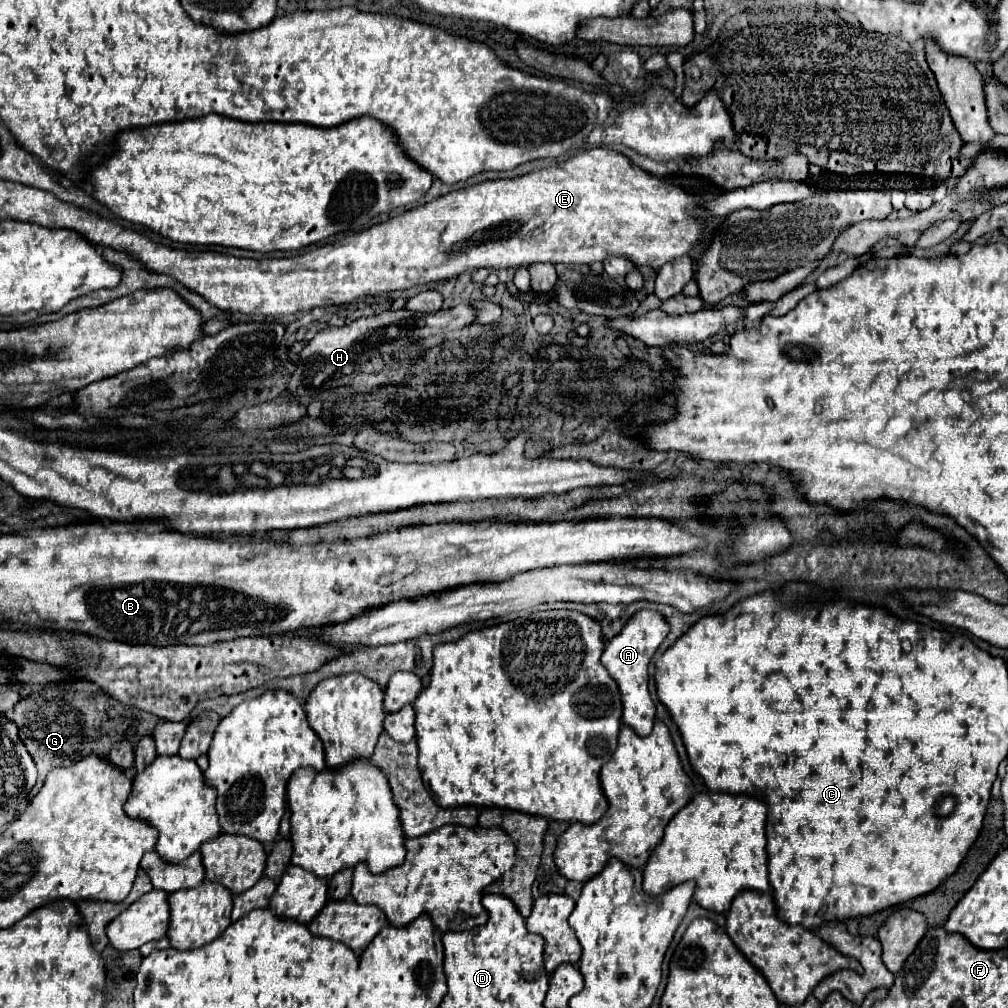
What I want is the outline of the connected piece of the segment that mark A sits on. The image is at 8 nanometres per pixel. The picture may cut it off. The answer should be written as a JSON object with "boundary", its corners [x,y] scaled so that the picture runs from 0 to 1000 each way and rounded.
{"boundary":[[[634,605],[628,609],[622,619],[616,623],[612,631],[608,631],[600,647],[596,651],[596,659],[602,663],[602,667],[612,675],[614,685],[616,685],[616,694],[618,694],[618,716],[624,718],[634,730],[642,730],[650,718],[650,698],[646,694],[644,687],[644,657],[658,637],[658,633],[664,629],[664,619],[662,615],[650,607],[650,605]]]}

